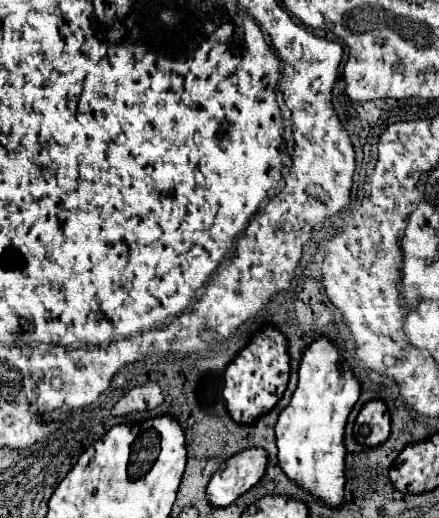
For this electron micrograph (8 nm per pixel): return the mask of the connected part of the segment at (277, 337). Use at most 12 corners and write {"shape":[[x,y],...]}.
{"shape":[[263,326],[227,364],[223,398],[255,422],[289,382],[285,334]]}

